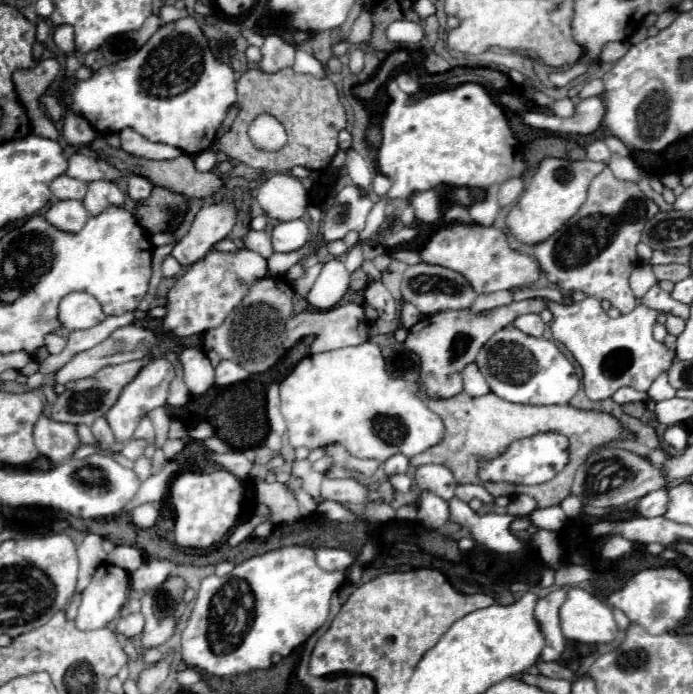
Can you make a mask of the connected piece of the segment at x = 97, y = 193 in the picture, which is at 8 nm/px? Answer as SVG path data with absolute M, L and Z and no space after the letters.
M108 180L90 182L88 184L88 192L84 196L86 210L90 214L100 214L110 204L116 204L116 206L124 204L124 194L118 188L118 184L116 182L108 182Z

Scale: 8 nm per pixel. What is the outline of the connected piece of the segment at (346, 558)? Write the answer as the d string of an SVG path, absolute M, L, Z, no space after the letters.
M320 548L316 550L316 562L320 568L332 570L346 570L350 562L350 554L344 548Z

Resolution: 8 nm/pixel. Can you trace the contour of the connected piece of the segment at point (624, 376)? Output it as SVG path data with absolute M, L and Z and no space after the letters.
M588 296L572 306L552 302L550 310L554 314L550 324L552 336L564 344L580 364L584 374L584 392L590 400L606 400L622 386L646 392L650 384L662 372L668 372L668 366L674 362L674 352L670 352L670 348L662 342L656 342L652 336L652 326L658 318L658 312L652 308L640 304L630 314L615 315L615 308L609 301Z

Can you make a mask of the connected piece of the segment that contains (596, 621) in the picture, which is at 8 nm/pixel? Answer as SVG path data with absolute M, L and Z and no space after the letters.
M570 588L560 608L562 634L584 644L610 644L618 636L612 610L582 588Z

